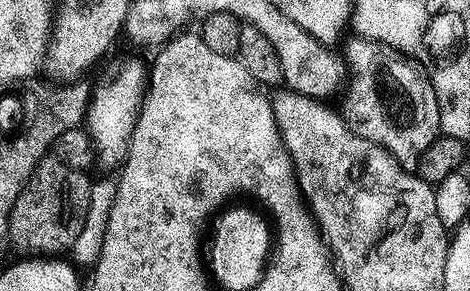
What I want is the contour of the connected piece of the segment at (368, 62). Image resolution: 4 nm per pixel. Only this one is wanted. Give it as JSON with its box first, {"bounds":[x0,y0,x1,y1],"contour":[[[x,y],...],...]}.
{"bounds":[344,35,443,171],"contour":[[[357,35],[351,36],[351,41],[345,42],[346,49],[344,48],[344,60],[348,66],[349,76],[352,78],[352,85],[354,81],[354,93],[350,99],[350,103],[344,114],[344,120],[347,125],[350,126],[352,132],[356,135],[360,135],[364,139],[368,139],[372,143],[376,143],[380,147],[384,147],[386,150],[396,158],[396,160],[404,166],[408,171],[414,171],[419,168],[419,161],[423,157],[426,151],[429,150],[434,140],[436,140],[443,132],[440,127],[440,103],[436,103],[436,91],[432,87],[430,77],[426,74],[425,69],[419,67],[409,57],[403,57],[400,53],[395,53],[394,50],[388,48],[385,43],[378,41],[369,41],[366,37],[359,37]]]}

